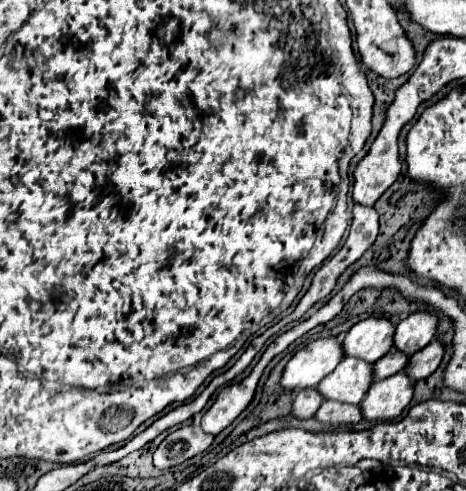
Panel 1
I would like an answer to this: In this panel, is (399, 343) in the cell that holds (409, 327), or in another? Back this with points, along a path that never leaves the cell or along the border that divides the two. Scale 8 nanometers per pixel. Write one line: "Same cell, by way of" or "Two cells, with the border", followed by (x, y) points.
Same cell, by way of (406, 335)

